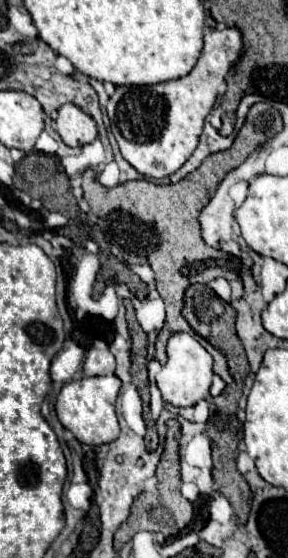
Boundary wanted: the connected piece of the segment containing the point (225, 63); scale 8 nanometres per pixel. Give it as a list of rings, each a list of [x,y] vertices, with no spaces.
[[[235,27],[225,29],[211,29],[205,33],[205,47],[201,51],[201,57],[193,71],[175,81],[165,81],[157,85],[141,85],[141,87],[117,87],[117,91],[111,95],[107,103],[107,115],[111,119],[111,133],[117,139],[117,145],[121,149],[121,155],[145,177],[149,179],[163,179],[167,175],[173,175],[195,151],[199,143],[199,135],[203,131],[205,117],[211,113],[215,101],[217,101],[217,89],[225,81],[225,75],[229,73],[231,65],[241,55],[241,31]]]

